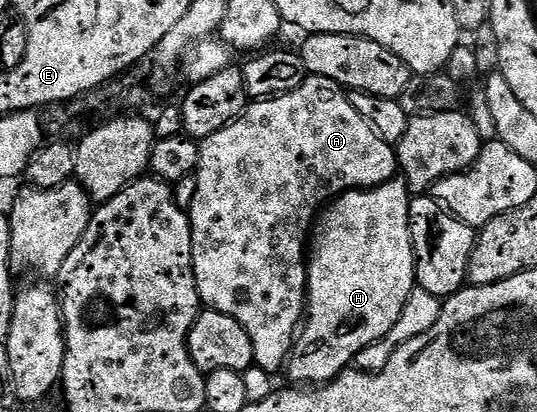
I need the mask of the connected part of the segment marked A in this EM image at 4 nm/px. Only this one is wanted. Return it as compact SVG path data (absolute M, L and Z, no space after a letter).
M308 75L302 86L290 93L253 102L240 118L234 120L230 125L226 125L226 129L206 137L200 143L200 160L195 173L198 190L194 193L194 201L190 208L194 281L198 285L200 301L205 308L234 317L234 321L238 321L238 325L242 325L242 329L246 329L246 333L250 333L250 341L256 344L259 367L273 373L279 372L279 367L281 370L287 364L292 344L298 338L308 301L308 260L306 256L310 251L310 236L313 234L314 224L317 222L318 212L322 205L331 203L336 196L345 195L347 191L367 191L370 187L377 187L386 181L397 178L397 175L398 164L395 146L382 141L380 134L358 114L358 109L354 109L345 88L338 86L326 77L318 77L317 75Z

